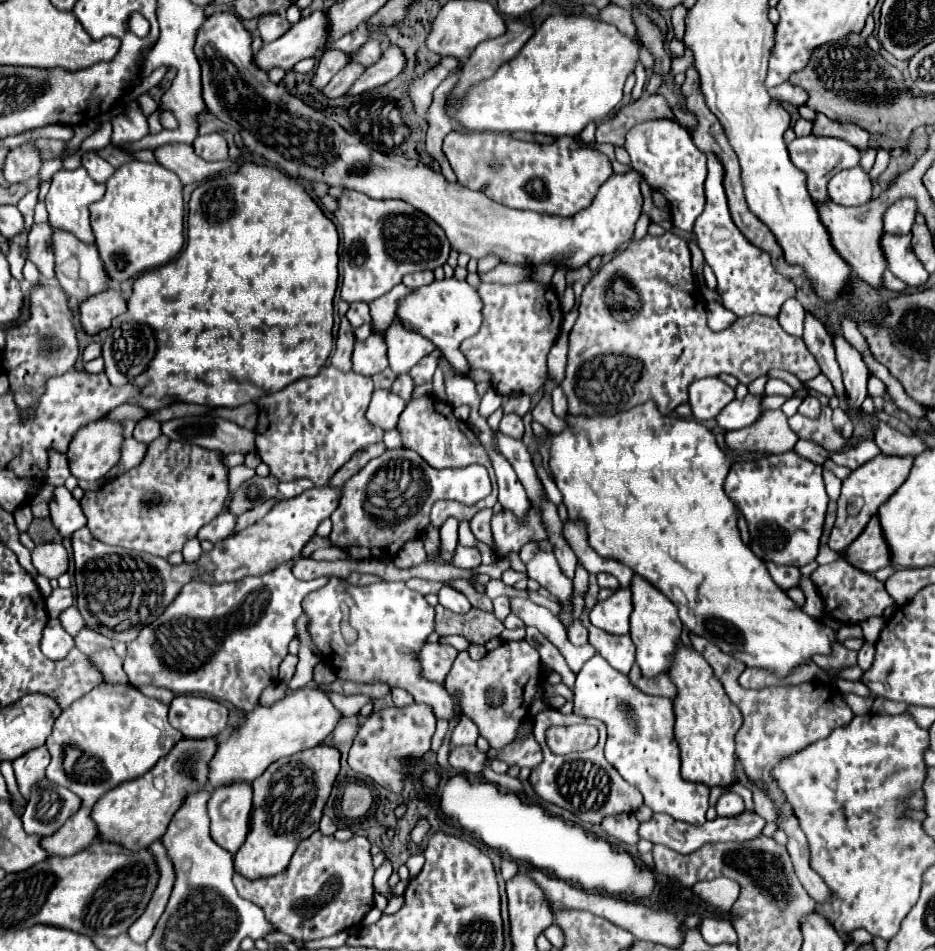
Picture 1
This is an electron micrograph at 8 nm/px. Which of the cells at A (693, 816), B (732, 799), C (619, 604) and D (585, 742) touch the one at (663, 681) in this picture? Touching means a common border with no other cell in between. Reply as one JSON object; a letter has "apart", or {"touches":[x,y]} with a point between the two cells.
{"A":{"touches":[646,692]},"B":"apart","C":"apart","D":"apart"}

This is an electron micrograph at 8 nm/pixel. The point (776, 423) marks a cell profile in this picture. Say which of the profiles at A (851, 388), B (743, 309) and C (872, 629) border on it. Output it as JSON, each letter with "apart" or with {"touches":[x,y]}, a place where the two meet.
{"A":"apart","B":"apart","C":"apart"}

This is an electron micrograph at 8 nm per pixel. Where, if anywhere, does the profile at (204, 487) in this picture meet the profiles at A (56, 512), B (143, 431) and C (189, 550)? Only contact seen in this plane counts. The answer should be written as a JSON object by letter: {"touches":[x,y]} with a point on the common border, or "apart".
{"A":{"touches":[83,512]},"B":{"touches":[156,438]},"C":{"touches":[186,542]}}

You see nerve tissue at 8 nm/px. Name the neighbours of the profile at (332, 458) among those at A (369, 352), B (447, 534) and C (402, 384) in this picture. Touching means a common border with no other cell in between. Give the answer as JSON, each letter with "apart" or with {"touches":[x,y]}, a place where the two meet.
{"A":{"touches":[363,374]},"B":"apart","C":"apart"}

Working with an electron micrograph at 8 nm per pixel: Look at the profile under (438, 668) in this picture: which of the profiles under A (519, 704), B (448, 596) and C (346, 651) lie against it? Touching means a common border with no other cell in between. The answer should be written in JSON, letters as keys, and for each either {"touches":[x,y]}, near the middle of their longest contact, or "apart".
{"A":{"touches":[450,669]},"B":"apart","C":{"touches":[420,668]}}

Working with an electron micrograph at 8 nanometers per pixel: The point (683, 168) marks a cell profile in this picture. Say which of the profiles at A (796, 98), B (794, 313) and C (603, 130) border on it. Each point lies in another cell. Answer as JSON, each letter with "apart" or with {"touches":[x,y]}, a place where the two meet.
{"A":"apart","B":"apart","C":{"touches":[642,122]}}

